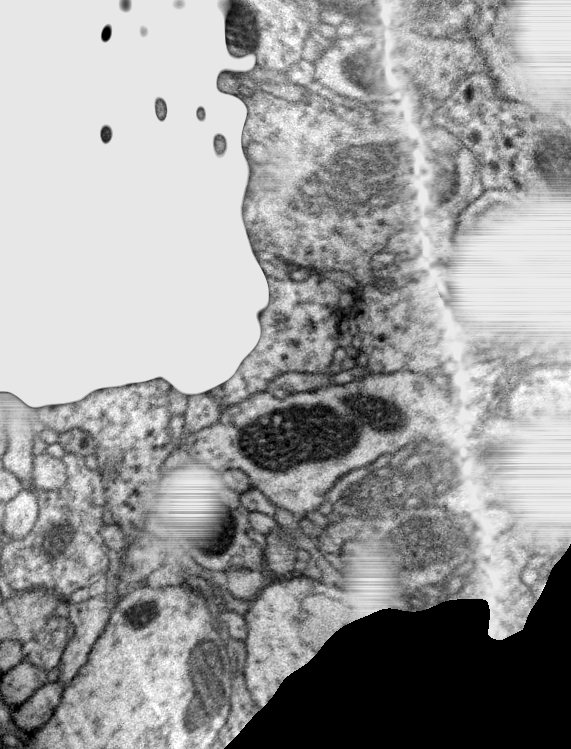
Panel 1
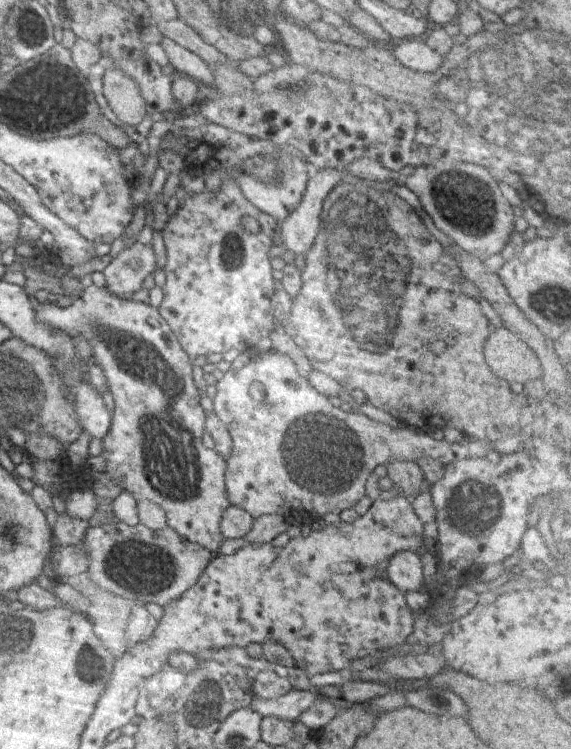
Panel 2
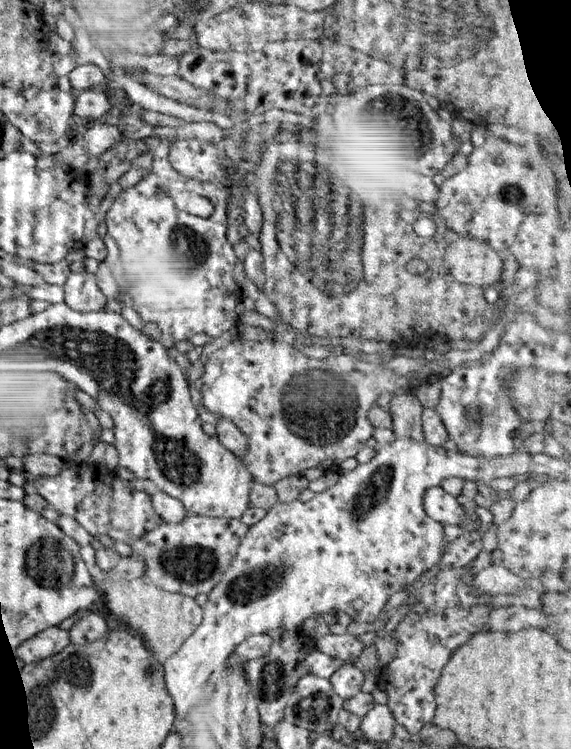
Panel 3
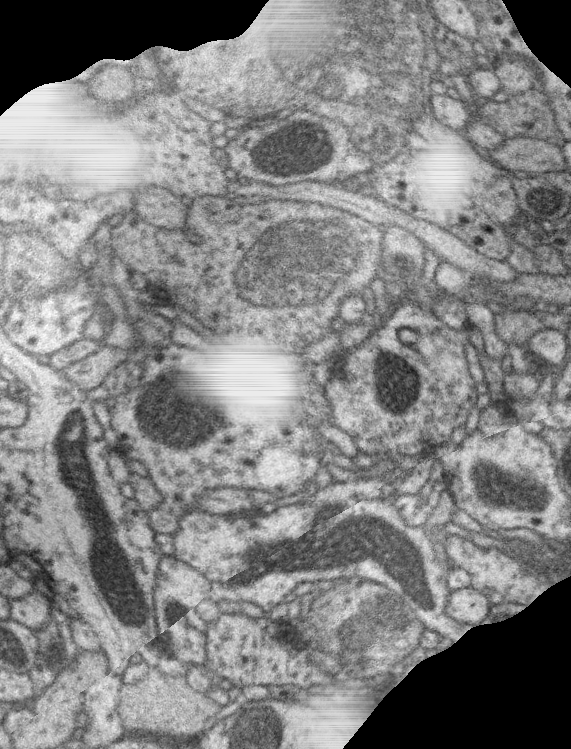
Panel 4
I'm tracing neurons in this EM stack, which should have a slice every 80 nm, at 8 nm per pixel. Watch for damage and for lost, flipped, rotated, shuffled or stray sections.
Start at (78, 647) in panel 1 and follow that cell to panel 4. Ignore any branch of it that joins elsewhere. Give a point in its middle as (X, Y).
(63, 513)

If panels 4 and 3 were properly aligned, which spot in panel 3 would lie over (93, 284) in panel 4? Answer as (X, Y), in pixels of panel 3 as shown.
(467, 363)

